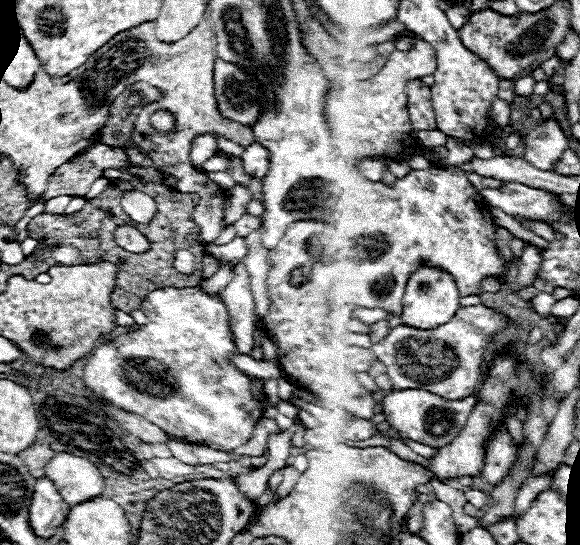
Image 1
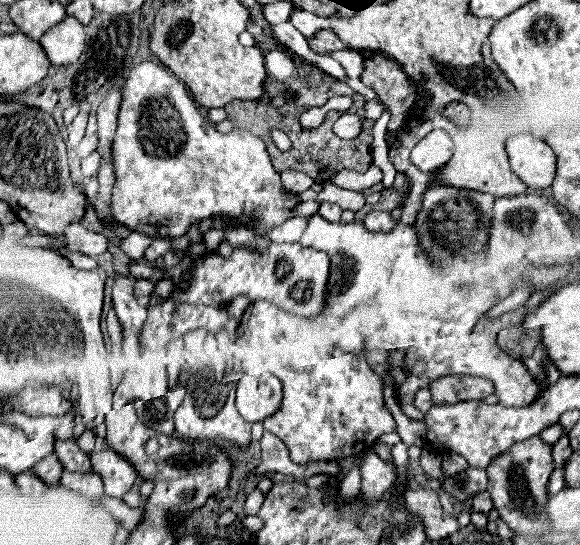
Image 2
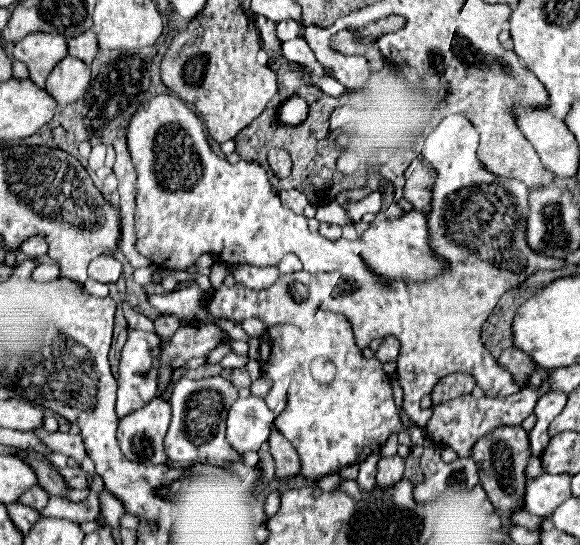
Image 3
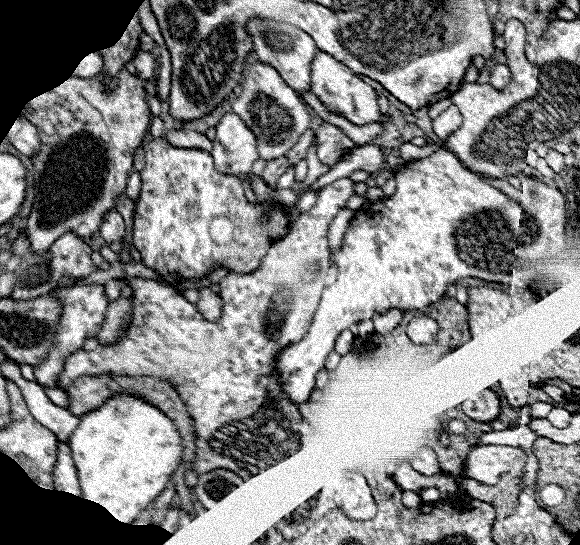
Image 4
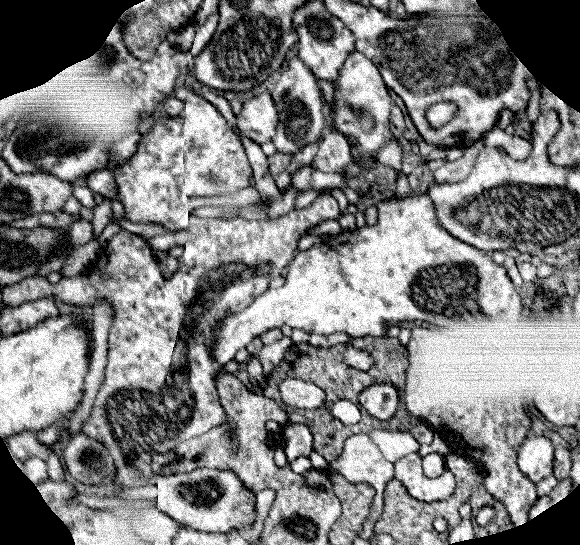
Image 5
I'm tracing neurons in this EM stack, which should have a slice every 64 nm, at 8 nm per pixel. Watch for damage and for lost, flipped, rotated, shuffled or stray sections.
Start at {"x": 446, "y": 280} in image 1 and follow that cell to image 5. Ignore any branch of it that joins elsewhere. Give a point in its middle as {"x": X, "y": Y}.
{"x": 257, "y": 120}

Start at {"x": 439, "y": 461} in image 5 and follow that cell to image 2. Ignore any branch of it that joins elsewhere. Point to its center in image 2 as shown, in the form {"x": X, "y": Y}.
{"x": 278, "y": 12}

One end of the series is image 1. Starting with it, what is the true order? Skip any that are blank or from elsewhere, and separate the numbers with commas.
1, 2, 3, 4, 5

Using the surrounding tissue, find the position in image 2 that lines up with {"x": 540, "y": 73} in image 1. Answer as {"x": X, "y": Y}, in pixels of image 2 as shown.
{"x": 493, "y": 513}

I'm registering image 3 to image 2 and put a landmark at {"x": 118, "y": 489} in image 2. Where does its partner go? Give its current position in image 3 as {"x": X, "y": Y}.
{"x": 114, "y": 518}

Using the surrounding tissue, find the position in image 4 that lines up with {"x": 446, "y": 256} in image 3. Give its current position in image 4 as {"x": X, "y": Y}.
{"x": 255, "y": 402}

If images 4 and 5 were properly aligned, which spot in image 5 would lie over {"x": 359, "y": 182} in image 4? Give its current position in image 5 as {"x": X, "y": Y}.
{"x": 347, "y": 209}

